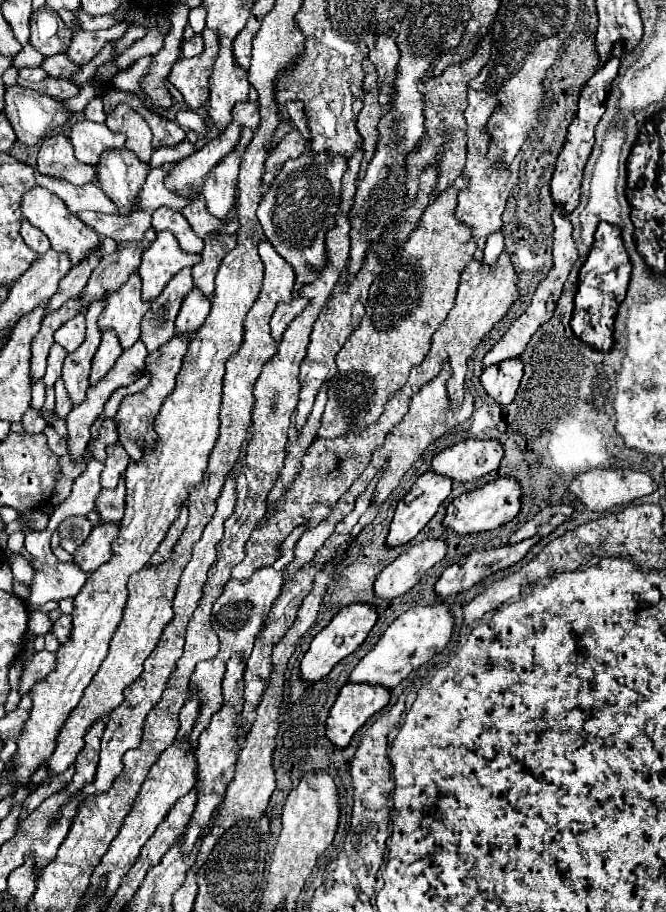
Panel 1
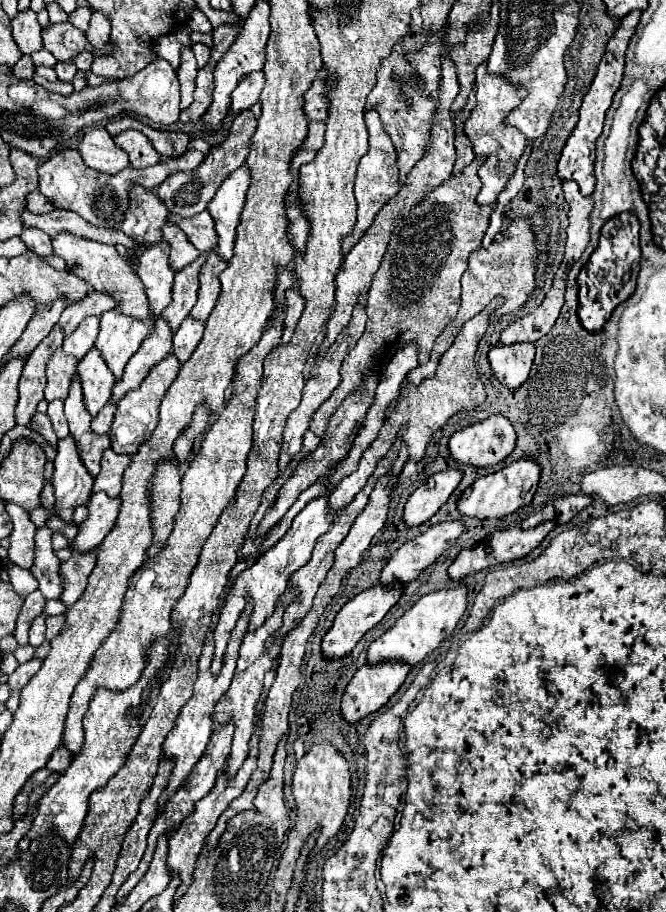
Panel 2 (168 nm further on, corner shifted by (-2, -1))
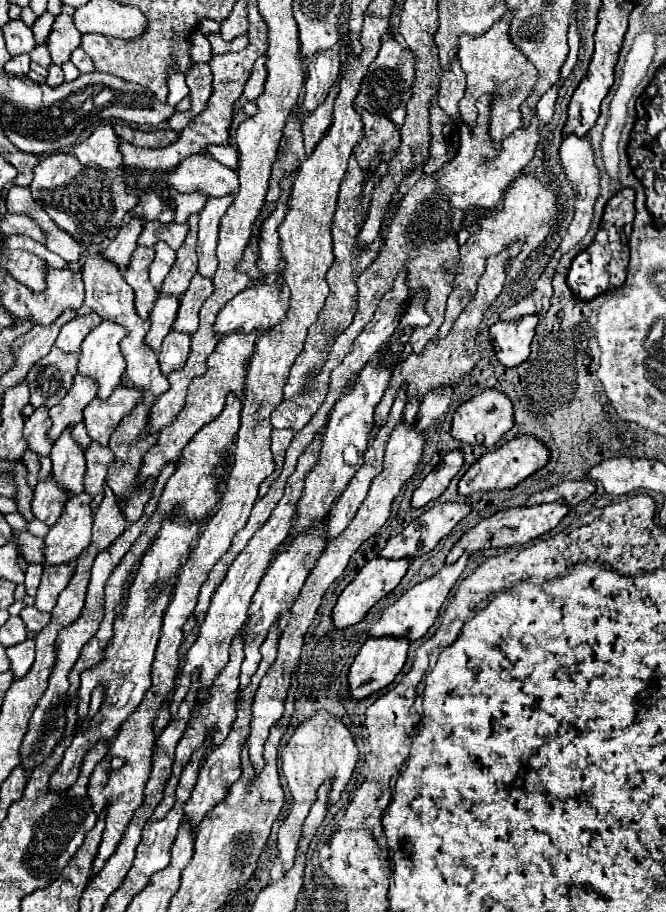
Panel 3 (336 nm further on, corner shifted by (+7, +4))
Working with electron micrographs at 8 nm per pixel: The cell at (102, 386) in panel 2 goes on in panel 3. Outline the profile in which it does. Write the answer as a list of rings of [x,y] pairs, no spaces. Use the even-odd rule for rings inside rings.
[[[76,373],[72,389],[58,405],[50,409],[50,419],[52,419],[50,437],[56,439],[68,425],[74,427],[76,423],[80,423],[84,407],[96,397],[96,393],[98,393],[98,383],[92,377],[84,377],[82,373]]]

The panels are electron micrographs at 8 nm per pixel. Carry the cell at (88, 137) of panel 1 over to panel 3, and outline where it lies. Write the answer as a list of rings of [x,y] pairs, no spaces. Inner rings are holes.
[[[112,125],[96,127],[86,141],[74,145],[74,155],[84,165],[94,163],[104,169],[114,169],[122,165],[122,153],[118,151],[118,137]]]

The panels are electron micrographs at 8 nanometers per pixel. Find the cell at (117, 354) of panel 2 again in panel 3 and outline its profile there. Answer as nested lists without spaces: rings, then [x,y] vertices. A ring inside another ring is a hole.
[[[102,321],[82,341],[78,371],[98,381],[98,397],[110,397],[112,389],[122,383],[126,371],[126,359],[120,349],[120,341],[126,337],[126,329],[112,321]]]

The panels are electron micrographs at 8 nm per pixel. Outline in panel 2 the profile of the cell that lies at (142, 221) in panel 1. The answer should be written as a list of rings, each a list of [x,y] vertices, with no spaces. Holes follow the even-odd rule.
[[[23,210],[21,222],[25,228],[39,228],[51,238],[55,238],[61,232],[69,232],[81,238],[89,238],[103,244],[123,244],[125,248],[133,248],[133,238],[125,236],[121,230],[107,230],[107,228],[95,228],[89,222],[85,222],[79,214],[69,210],[53,210],[49,214],[31,214],[29,210]]]

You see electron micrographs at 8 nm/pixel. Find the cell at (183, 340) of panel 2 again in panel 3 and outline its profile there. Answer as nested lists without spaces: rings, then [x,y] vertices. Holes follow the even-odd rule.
[[[170,331],[162,343],[162,349],[158,353],[160,359],[160,369],[164,375],[182,369],[182,365],[188,359],[190,353],[190,333],[182,333],[182,331]]]

